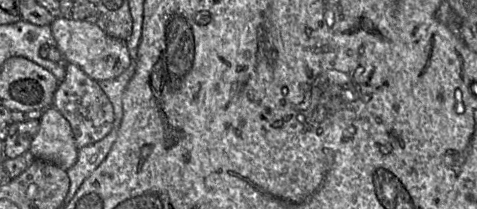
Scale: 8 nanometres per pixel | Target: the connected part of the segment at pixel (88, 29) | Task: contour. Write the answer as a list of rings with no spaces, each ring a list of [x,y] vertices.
[[[55,17],[50,23],[50,27],[57,48],[64,58],[64,63],[77,65],[96,82],[115,79],[130,64],[130,55],[125,41],[109,36],[96,24]]]

